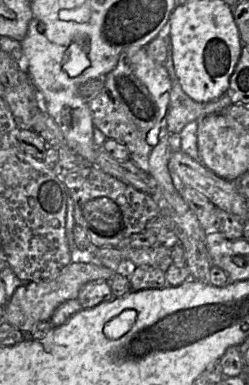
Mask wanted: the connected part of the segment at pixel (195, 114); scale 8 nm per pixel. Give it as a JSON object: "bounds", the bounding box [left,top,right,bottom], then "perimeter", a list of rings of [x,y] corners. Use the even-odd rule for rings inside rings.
{"bounds":[164,42,232,134],"perimeter":[[[167,42],[167,58],[164,67],[171,81],[170,99],[167,111],[166,123],[170,134],[178,133],[190,122],[199,121],[211,114],[222,113],[232,102],[224,93],[216,100],[209,102],[196,102],[192,100],[183,90],[175,73],[172,47]]]}

